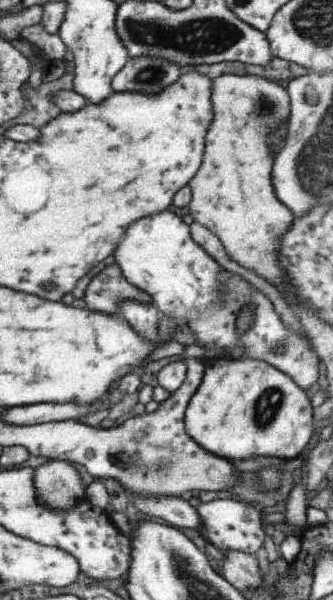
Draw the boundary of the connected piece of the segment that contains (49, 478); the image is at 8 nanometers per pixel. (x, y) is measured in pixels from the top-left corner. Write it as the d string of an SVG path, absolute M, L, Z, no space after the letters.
M50 459L46 464L35 468L35 483L36 494L39 498L36 498L40 502L40 506L50 506L54 510L60 510L60 512L68 512L68 510L76 510L82 506L82 502L88 502L87 486L82 484L82 476L78 474L78 470L74 466L70 465L68 461L56 461Z

